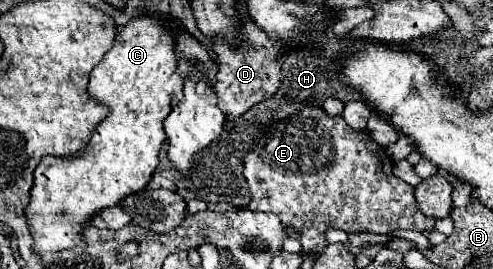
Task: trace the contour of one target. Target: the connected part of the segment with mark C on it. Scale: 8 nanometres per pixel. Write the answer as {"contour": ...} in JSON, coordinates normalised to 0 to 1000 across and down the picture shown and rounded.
{"contour":[[[276,63],[268,71],[231,145],[231,175],[223,197],[211,204],[207,234],[199,234],[187,271],[183,271],[183,309],[178,309],[178,346],[211,398],[219,398],[215,442],[207,442],[174,539],[170,561],[158,576],[138,576],[134,584],[110,584],[93,576],[73,636],[69,636],[69,695],[61,717],[61,755],[53,770],[53,814],[61,866],[69,881],[69,941],[114,941],[130,926],[150,926],[166,918],[174,903],[170,888],[170,844],[183,836],[183,814],[215,777],[215,770],[235,770],[247,755],[268,717],[288,710],[316,613],[320,613],[320,576],[325,554],[337,524],[333,494],[333,442],[349,413],[349,361],[369,361],[369,286],[357,279],[357,219],[353,219],[353,130],[345,123],[341,78],[329,78],[320,63]]]}

